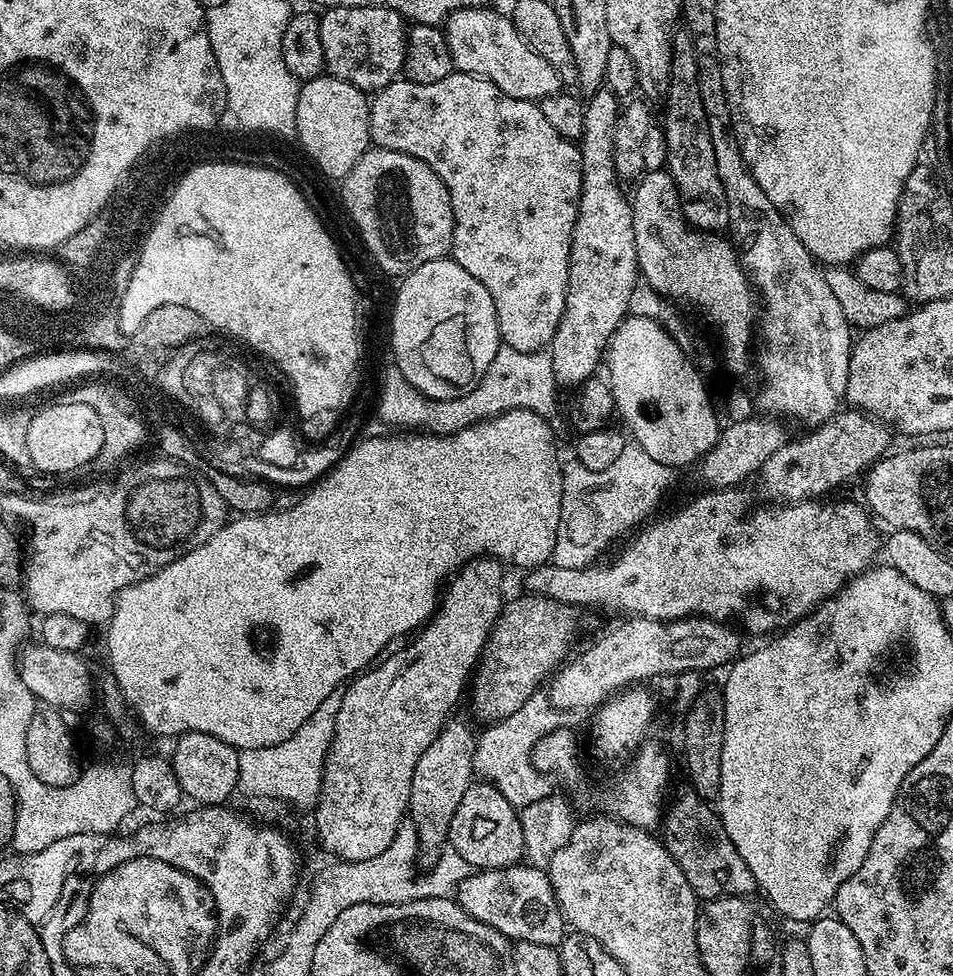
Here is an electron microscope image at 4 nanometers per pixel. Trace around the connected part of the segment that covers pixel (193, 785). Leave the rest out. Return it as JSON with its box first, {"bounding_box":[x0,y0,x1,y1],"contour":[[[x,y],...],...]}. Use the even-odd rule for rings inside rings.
{"bounding_box":[170,732,240,806],"contour":[[[183,732],[175,737],[173,744],[176,745],[170,751],[170,759],[174,774],[178,774],[181,793],[200,806],[220,806],[228,802],[240,782],[240,752],[222,742],[222,738],[201,732]]]}

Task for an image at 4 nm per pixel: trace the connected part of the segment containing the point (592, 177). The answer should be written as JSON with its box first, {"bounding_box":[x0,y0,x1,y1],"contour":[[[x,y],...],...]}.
{"bounding_box":[546,87,638,386],"contour":[[[605,87],[591,93],[584,104],[584,129],[578,141],[582,166],[582,190],[568,255],[568,285],[564,295],[562,316],[554,330],[554,338],[546,349],[548,357],[552,360],[554,378],[560,386],[564,384],[579,386],[584,381],[593,379],[595,372],[592,371],[599,364],[601,367],[608,342],[612,339],[616,327],[625,316],[629,315],[628,299],[636,288],[636,280],[638,284],[632,205],[626,192],[620,189],[622,184],[614,170],[614,126],[621,108],[622,104],[618,97]]]}

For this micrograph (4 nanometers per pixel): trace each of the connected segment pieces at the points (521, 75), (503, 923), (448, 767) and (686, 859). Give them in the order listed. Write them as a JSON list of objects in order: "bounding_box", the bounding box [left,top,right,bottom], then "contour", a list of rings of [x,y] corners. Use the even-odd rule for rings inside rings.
[{"bounding_box":[442,6,562,102],"contour":[[[488,6],[462,8],[450,12],[447,19],[444,20],[442,31],[452,55],[453,69],[481,80],[488,80],[494,86],[498,86],[498,90],[502,90],[510,98],[518,98],[519,100],[539,102],[543,96],[548,96],[551,92],[561,91],[562,77],[560,73],[554,70],[554,66],[550,66],[550,62],[546,62],[546,58],[542,58],[542,54],[535,52],[520,37],[518,30],[513,26],[511,19],[505,13],[503,16],[502,13],[491,12],[490,9],[491,7]]]},{"bounding_box":[454,862,566,948],"contour":[[[521,862],[511,868],[476,870],[462,881],[454,896],[475,920],[498,930],[509,941],[525,940],[556,948],[566,935],[564,915],[543,867],[531,868],[528,862]]]},{"bounding_box":[407,718,478,866],"contour":[[[457,718],[449,719],[444,729],[426,746],[425,753],[418,760],[414,769],[413,782],[410,784],[410,798],[407,815],[416,825],[416,842],[418,860],[421,865],[431,866],[436,863],[441,852],[448,844],[450,822],[454,818],[454,810],[458,810],[458,802],[462,802],[462,794],[474,782],[474,761],[478,756],[478,736],[468,724]]]},{"bounding_box":[662,786,758,902],"contour":[[[691,786],[678,789],[674,796],[675,792],[662,816],[662,839],[671,863],[675,867],[677,864],[684,875],[683,883],[693,888],[704,902],[723,896],[751,897],[751,892],[755,893],[758,888],[756,879],[754,874],[750,874],[744,856],[738,854],[734,842],[730,842],[730,834],[726,834],[717,809],[701,799]]]}]

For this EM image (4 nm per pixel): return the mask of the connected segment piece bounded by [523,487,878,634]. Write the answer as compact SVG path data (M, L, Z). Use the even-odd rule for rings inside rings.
M739 487L704 490L701 496L686 501L669 516L653 524L645 523L609 564L597 562L587 568L566 570L566 566L549 562L529 568L523 573L523 591L571 604L580 610L605 608L608 612L624 612L620 614L628 618L644 616L647 620L696 617L728 622L736 612L737 618L744 623L745 633L772 634L803 620L823 600L835 597L853 576L859 576L873 563L872 555L878 552L878 540L876 544L876 532L868 521L869 513L859 503L840 500L837 504L823 504L823 499L809 498L780 502L772 506L776 508L756 508L744 516L748 500L740 491Z

